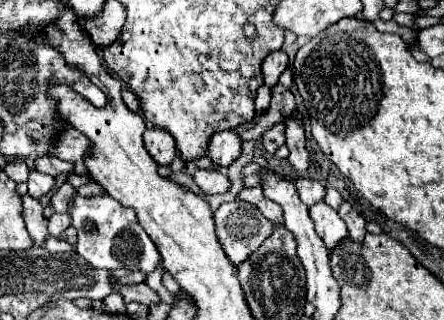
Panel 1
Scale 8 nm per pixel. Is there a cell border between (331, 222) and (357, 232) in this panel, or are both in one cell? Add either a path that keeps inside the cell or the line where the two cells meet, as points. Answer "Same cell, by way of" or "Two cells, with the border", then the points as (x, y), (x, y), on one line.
Two cells, with the border (338, 210), (339, 217), (341, 217), (341, 219), (343, 219), (343, 221), (346, 223), (348, 229), (348, 236)

